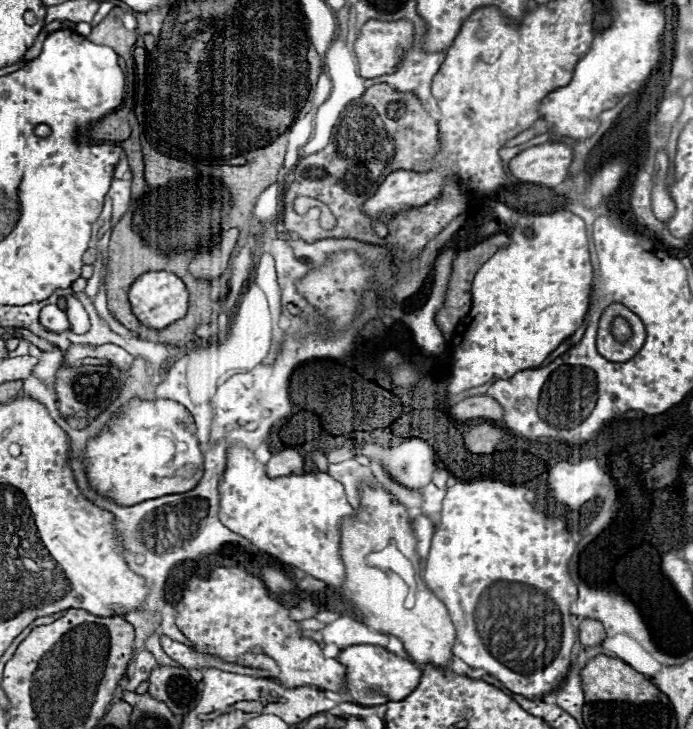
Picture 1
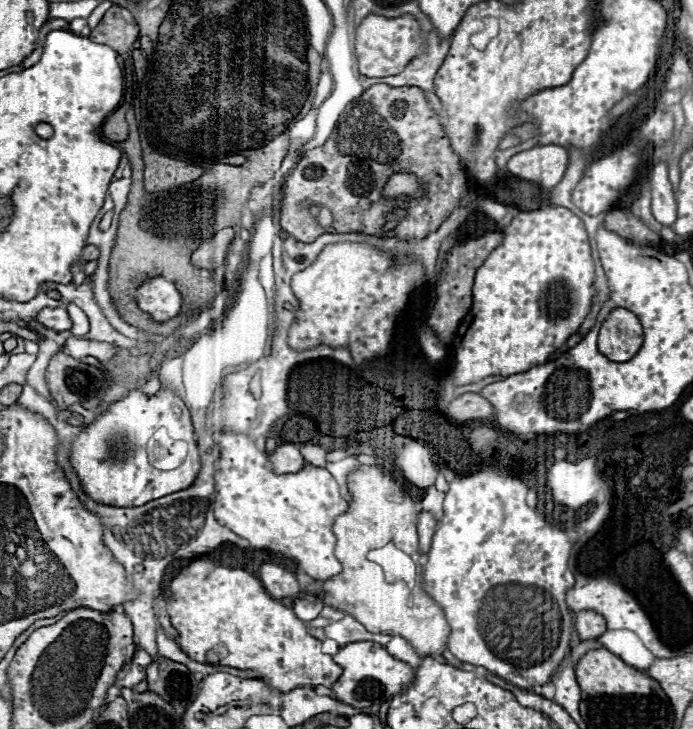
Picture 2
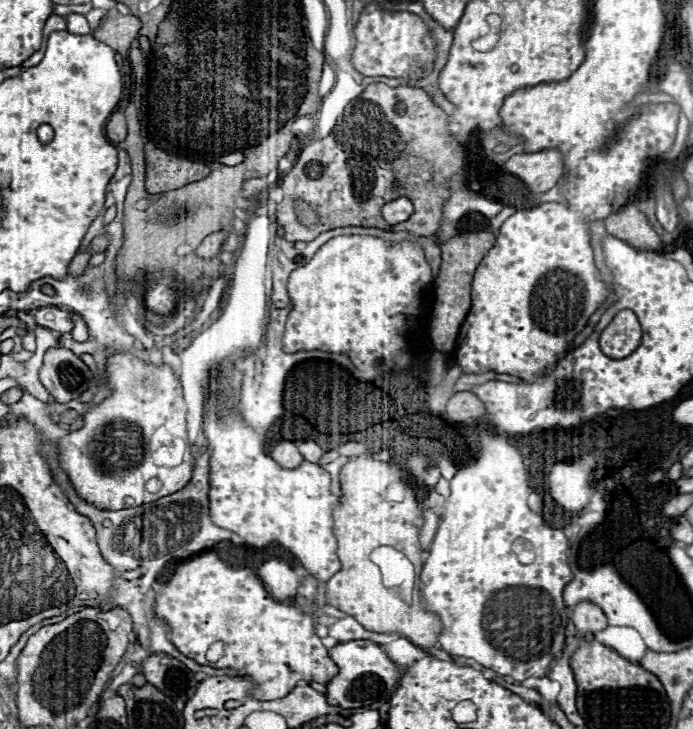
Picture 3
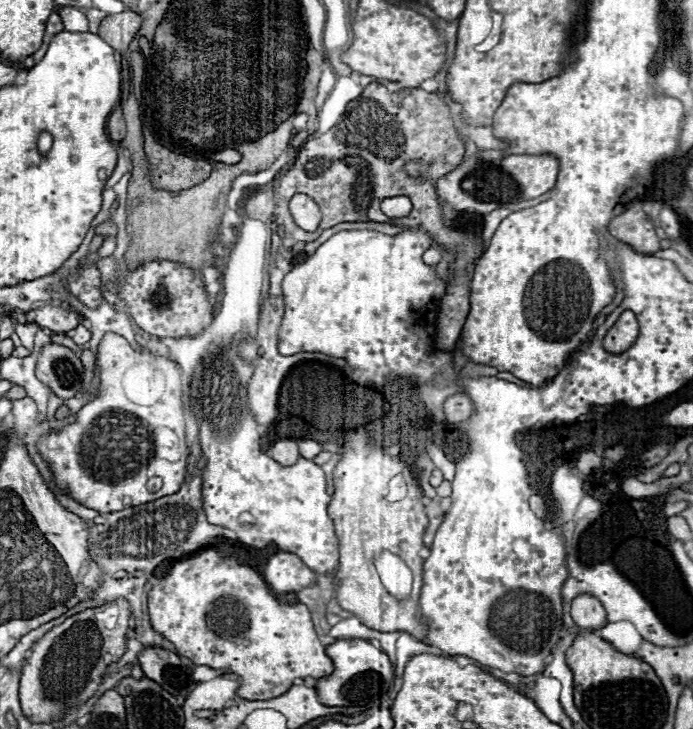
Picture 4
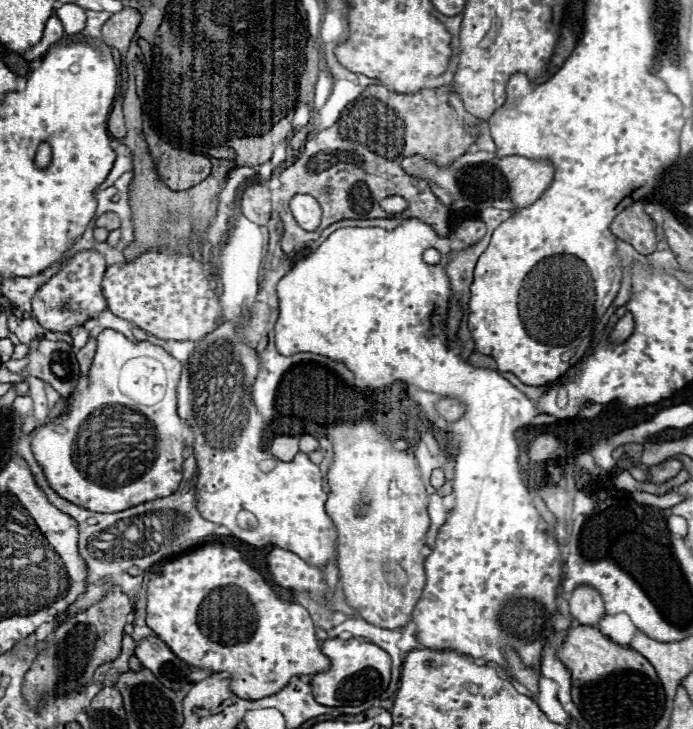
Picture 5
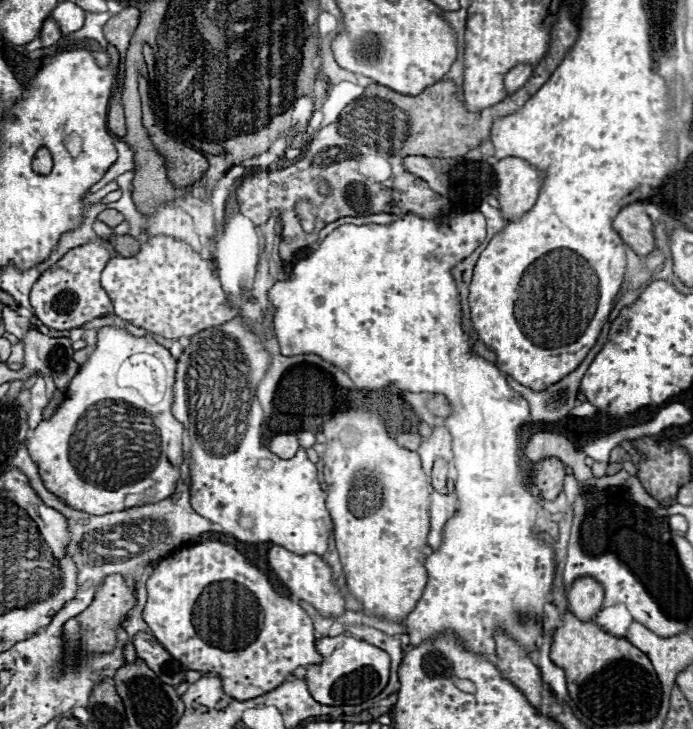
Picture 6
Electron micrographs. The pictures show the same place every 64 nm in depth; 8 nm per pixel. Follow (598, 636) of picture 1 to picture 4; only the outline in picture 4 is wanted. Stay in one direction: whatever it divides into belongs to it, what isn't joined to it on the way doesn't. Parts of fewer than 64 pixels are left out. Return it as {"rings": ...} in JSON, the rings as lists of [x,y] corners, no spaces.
{"rings":[[[582,594],[572,600],[572,620],[582,630],[600,630],[606,624],[606,612],[596,598]]]}

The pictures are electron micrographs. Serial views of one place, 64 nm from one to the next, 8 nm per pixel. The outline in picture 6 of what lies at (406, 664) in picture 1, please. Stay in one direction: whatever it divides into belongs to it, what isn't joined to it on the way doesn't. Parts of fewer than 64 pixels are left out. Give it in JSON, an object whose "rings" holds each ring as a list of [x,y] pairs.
{"rings":[[[346,636],[320,638],[316,640],[316,650],[324,656],[324,662],[306,670],[306,682],[316,702],[326,706],[356,706],[372,700],[386,688],[390,656],[384,650]]]}

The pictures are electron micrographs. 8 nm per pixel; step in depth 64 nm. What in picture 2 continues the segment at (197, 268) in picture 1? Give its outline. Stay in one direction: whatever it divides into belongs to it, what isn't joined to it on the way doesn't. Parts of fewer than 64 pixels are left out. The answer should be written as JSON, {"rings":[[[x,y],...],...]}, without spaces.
{"rings":[[[224,228],[220,232],[216,232],[212,238],[204,240],[200,244],[200,248],[192,254],[192,264],[196,268],[204,268],[204,270],[216,270],[216,268],[224,266],[232,240],[234,240],[234,228]]]}

